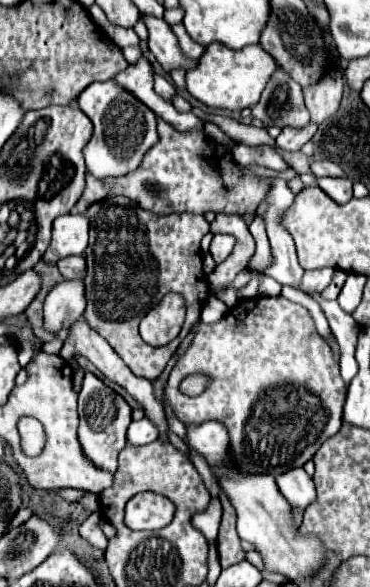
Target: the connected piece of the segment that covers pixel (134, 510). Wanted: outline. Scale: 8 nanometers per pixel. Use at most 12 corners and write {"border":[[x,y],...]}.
{"border":[[141,492],[125,507],[132,530],[157,530],[173,520],[169,498]]}

